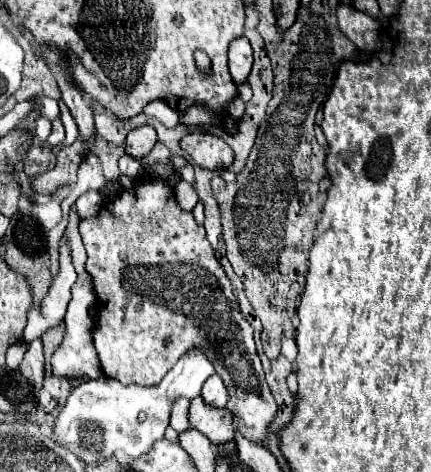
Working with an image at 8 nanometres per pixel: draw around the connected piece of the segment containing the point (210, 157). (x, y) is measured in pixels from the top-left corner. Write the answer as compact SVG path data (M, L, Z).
M186 135L180 141L184 155L188 155L194 163L206 169L226 169L232 163L232 149L220 137L214 135Z

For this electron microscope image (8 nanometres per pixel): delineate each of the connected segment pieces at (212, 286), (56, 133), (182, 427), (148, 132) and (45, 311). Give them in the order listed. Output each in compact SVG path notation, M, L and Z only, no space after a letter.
M160 177L134 181L134 185L122 189L110 205L102 205L94 217L82 219L80 235L88 253L86 271L94 279L100 305L100 319L94 329L94 347L104 375L118 379L120 383L156 385L176 365L176 359L188 351L188 347L200 343L204 351L210 355L214 353L216 373L224 379L230 391L228 409L234 413L234 427L252 443L264 443L278 405L266 385L262 363L252 339L252 327L240 313L228 275L216 259L204 227L196 223L192 211L180 209L174 185Z
M56 119L56 121L52 121L52 133L46 139L46 143L52 147L52 145L58 145L62 141L64 141L64 125L62 125L60 119Z
M180 397L180 399L172 405L170 425L172 425L178 433L190 429L190 423L188 423L188 405L190 405L190 401L188 401L186 397Z
M140 125L128 131L126 135L126 153L130 153L136 159L144 159L146 153L156 143L156 131L152 125Z
M62 241L62 245L60 245L60 273L58 273L58 277L54 277L50 293L40 301L40 307L34 305L30 309L28 325L24 329L24 339L28 343L64 319L66 307L70 301L70 289L76 283L76 277L78 275L72 267L72 261L68 255L68 245Z

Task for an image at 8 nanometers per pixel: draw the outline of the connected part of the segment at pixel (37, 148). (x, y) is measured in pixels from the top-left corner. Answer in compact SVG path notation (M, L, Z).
M32 145L30 151L24 155L24 171L30 177L36 177L56 165L56 155L48 145Z

